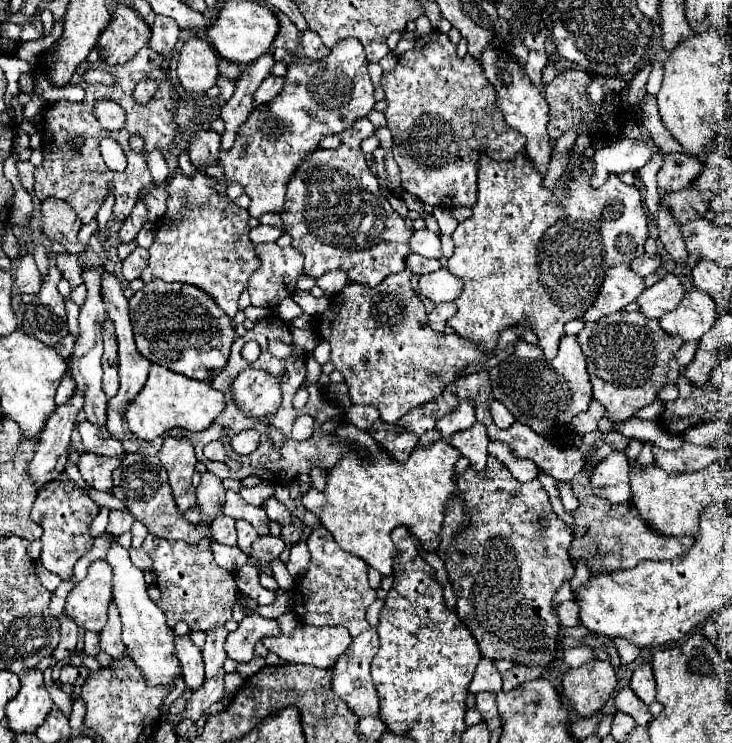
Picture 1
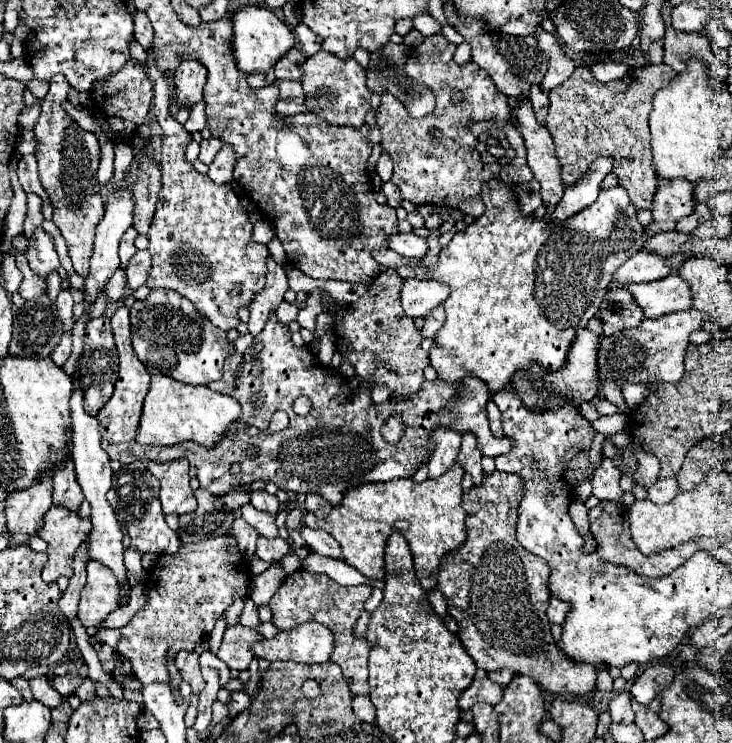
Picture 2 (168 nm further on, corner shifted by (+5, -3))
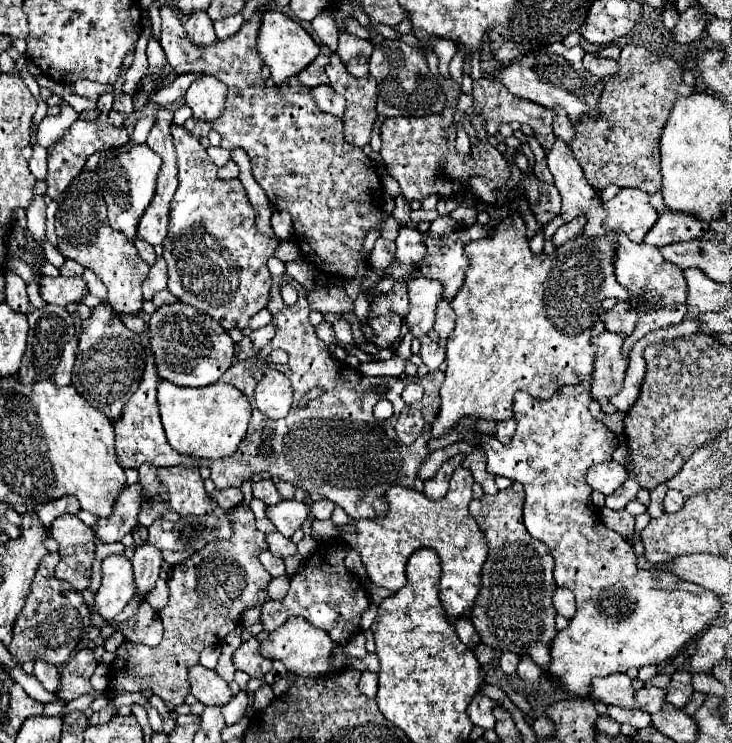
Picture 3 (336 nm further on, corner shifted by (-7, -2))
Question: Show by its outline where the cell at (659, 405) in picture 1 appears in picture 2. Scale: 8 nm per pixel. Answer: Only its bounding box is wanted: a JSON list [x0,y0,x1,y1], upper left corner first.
[592,398,619,416]

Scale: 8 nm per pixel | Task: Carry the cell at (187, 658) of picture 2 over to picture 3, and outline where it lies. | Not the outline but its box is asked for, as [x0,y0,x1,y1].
[188,665,232,705]

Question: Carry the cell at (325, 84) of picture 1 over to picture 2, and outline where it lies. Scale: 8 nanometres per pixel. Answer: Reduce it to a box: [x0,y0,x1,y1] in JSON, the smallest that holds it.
[302,50,370,128]

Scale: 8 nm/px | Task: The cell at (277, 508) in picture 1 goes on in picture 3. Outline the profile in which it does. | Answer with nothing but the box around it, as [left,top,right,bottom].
[252,479,282,505]

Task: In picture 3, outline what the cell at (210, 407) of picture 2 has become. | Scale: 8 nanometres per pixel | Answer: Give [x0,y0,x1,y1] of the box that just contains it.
[158,381,252,459]

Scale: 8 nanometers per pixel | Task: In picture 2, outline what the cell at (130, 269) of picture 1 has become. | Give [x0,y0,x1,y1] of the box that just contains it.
[126,252,150,290]

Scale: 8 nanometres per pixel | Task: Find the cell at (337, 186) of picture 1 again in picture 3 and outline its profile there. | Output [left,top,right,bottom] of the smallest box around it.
[160,5,398,279]

